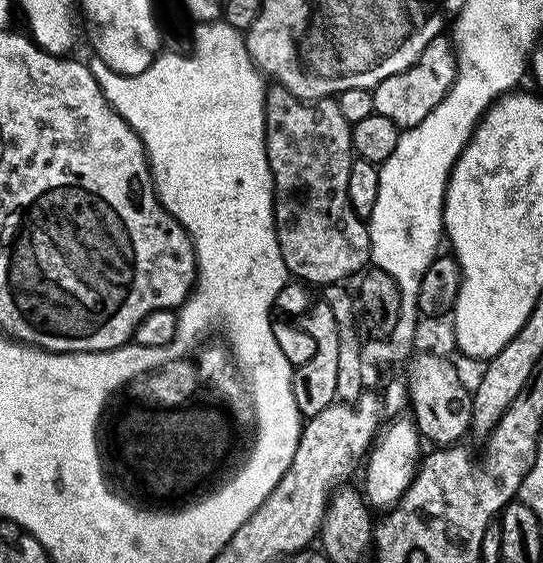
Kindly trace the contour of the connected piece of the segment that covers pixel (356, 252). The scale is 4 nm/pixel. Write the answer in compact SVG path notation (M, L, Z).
M270 84L265 91L265 154L273 176L273 226L290 274L309 287L336 285L352 273L360 274L371 261L369 227L362 217L355 215L347 195L347 179L355 160L353 131L349 121L343 119L336 99L300 101L282 85Z

